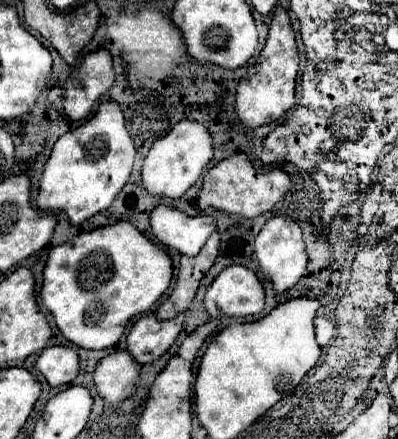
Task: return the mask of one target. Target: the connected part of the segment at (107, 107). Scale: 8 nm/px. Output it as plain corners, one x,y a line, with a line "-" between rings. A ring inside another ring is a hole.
103,100
87,122
75,130
69,130
55,142
39,184
37,206
45,212
65,210
71,224
77,226
111,206
127,184
133,162
135,146
125,128
121,106
113,100

